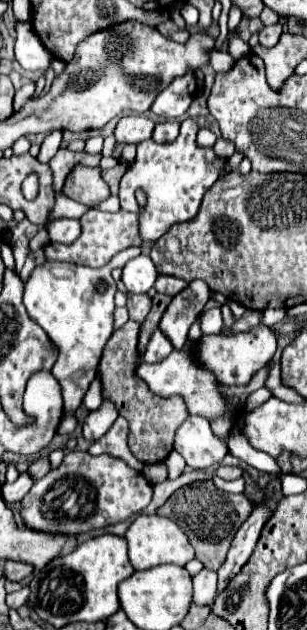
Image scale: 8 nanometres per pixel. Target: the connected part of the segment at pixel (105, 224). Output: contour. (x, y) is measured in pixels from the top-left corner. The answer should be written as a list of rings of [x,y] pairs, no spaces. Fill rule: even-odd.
[[[90,209],[80,217],[82,233],[80,237],[70,243],[70,245],[60,245],[60,243],[48,243],[44,247],[46,259],[48,261],[68,261],[76,265],[88,265],[88,267],[104,267],[116,253],[120,253],[126,247],[140,245],[140,235],[136,227],[136,215],[130,215],[126,211],[118,213],[104,213],[98,209]]]

